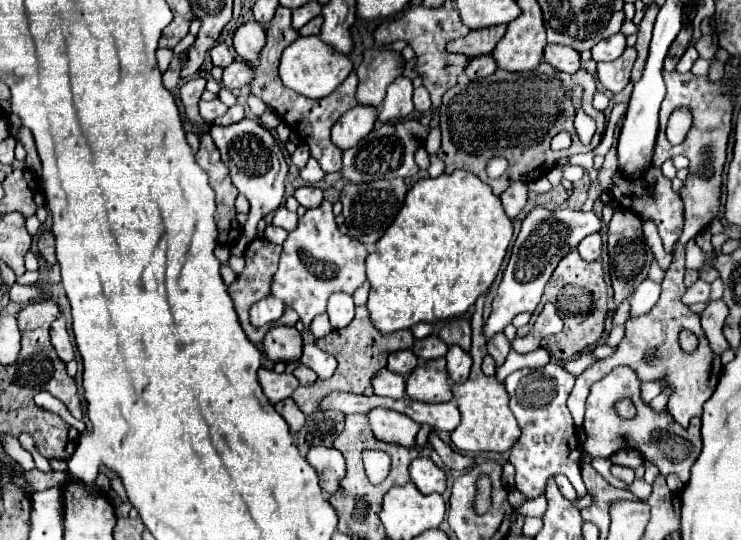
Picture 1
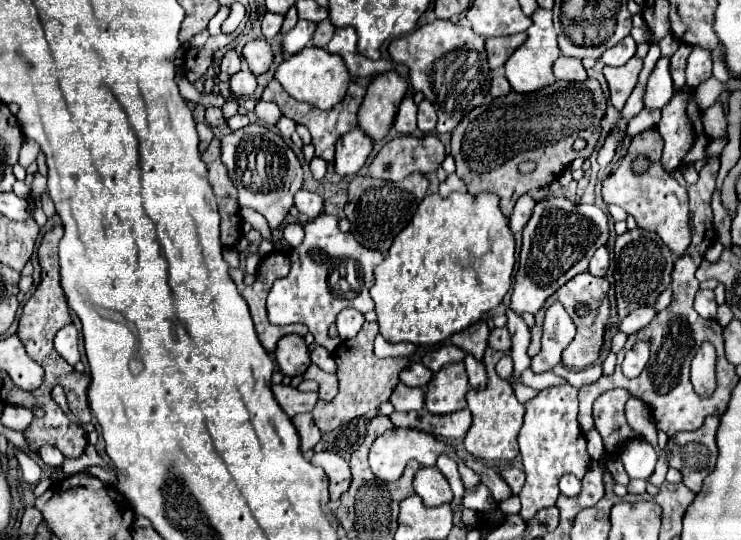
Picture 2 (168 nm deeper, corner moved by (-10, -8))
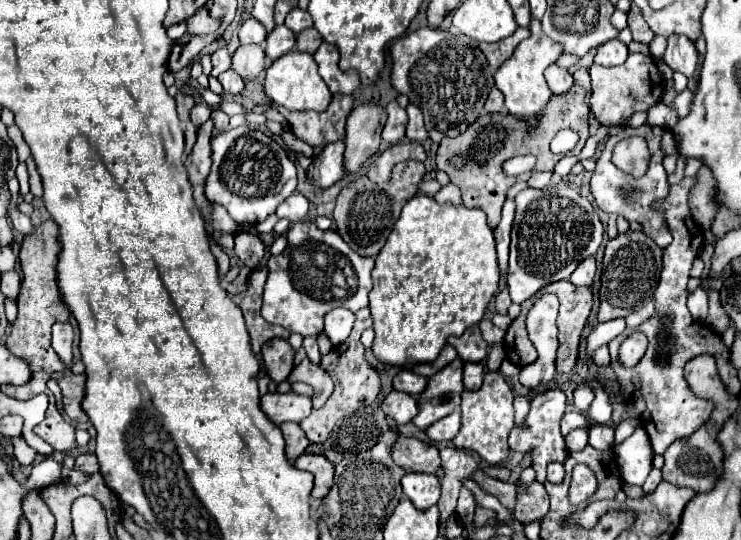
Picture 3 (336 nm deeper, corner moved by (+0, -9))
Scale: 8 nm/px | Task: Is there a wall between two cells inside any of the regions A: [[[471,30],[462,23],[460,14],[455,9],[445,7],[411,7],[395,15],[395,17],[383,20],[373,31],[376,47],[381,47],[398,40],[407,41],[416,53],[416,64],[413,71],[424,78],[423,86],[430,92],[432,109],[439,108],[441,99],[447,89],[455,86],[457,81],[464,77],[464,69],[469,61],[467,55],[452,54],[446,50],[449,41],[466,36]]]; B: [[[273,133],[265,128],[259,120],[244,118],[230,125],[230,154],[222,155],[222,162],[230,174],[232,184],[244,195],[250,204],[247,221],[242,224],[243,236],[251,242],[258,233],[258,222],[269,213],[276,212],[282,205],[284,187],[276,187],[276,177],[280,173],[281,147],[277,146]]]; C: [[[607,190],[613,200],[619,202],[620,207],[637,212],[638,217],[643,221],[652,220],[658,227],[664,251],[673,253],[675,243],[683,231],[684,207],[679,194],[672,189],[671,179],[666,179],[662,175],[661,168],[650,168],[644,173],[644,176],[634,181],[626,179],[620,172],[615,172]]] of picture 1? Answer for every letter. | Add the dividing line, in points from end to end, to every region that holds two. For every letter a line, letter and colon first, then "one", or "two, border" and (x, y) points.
A: one
B: one
C: one

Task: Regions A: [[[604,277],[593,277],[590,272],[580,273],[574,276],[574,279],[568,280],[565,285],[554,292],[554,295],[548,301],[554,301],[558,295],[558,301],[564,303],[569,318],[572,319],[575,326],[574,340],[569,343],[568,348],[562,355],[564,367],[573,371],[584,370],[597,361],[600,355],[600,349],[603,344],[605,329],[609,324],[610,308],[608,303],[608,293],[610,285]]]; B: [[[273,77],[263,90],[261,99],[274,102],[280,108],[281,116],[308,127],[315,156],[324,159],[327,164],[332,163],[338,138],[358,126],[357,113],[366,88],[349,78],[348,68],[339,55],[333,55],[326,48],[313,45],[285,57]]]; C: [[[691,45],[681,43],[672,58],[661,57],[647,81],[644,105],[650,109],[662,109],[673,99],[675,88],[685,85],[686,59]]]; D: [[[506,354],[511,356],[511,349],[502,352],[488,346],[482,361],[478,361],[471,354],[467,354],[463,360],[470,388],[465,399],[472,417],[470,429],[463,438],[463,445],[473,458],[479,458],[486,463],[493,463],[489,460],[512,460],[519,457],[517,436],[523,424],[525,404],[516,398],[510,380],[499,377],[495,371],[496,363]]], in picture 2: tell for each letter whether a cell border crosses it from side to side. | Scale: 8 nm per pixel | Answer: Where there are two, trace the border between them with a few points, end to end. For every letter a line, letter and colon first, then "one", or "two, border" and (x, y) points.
A: one
B: two, border (275, 78), (293, 98), (324, 110), (341, 100), (352, 79)
C: two, border (670, 58), (668, 64), (669, 76), (675, 87)
D: two, border (482, 360), (486, 371), (486, 383), (482, 388), (470, 389)

